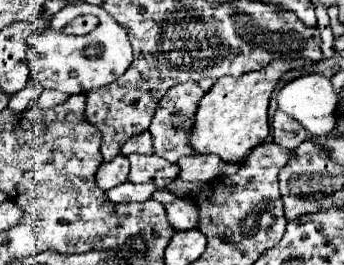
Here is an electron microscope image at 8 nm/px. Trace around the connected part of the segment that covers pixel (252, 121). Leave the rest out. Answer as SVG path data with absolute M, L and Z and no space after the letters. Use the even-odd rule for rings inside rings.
M272 60L260 72L248 72L248 76L242 76L240 80L232 80L230 76L220 78L198 102L192 132L188 134L188 144L194 148L194 152L196 154L216 154L226 164L242 162L270 134L270 128L268 128L268 102L270 102L270 94L272 94L276 82L280 80L280 76L284 72L288 72L292 68L298 68L304 62L306 60Z

